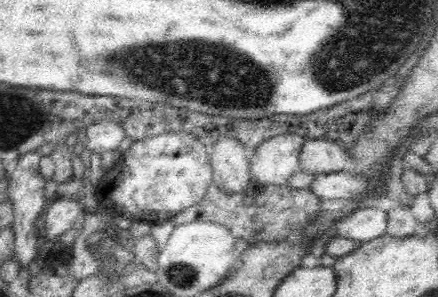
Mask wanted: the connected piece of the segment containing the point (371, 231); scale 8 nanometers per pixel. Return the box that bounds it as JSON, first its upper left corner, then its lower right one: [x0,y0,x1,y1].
[333,207,388,242]

